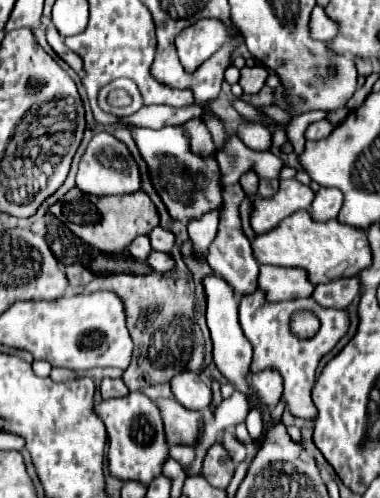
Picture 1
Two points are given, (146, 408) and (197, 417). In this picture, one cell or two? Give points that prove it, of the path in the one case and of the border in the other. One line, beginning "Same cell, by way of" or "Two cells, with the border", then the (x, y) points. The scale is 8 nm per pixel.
Two cells, with the border (156, 402), (157, 406), (159, 407), (159, 410), (161, 411), (161, 416), (163, 419), (163, 424), (166, 432), (166, 439), (168, 440), (170, 447)

